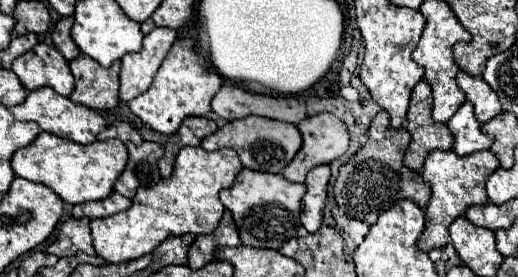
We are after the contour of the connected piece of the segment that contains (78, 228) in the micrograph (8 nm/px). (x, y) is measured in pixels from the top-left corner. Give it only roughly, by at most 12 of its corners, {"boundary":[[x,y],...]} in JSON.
{"boundary":[[68,218],[60,234],[70,248],[54,242],[48,252],[72,256],[76,252],[96,254],[88,218]]}

